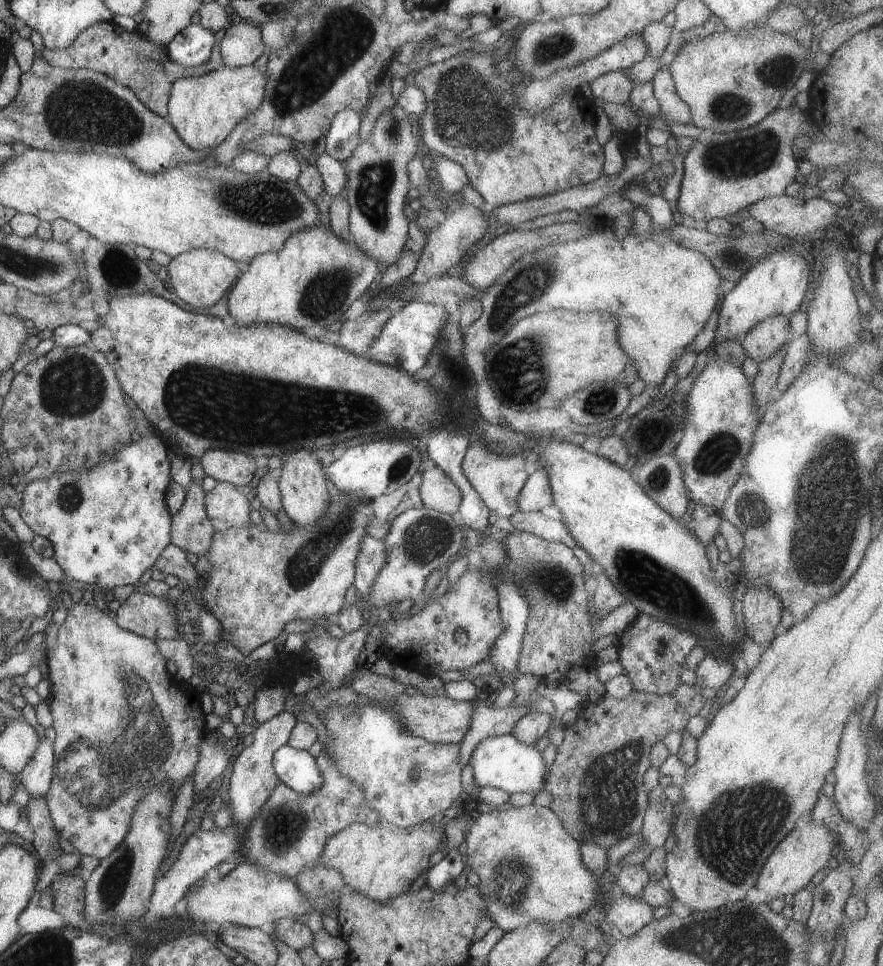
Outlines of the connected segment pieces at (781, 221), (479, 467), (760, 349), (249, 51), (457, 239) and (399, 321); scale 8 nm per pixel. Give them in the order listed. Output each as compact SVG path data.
M783 194L754 202L748 206L745 212L749 213L749 216L757 220L757 222L761 222L764 229L790 239L793 236L805 236L805 234L811 234L811 232L826 231L831 226L839 225L837 222L839 218L835 217L837 209L836 205L819 197L800 201Z
M477 438L477 440L471 440L466 448L460 467L463 476L469 481L471 488L481 497L487 510L508 518L517 511L517 493L523 486L529 472L524 464L524 458L523 452L515 452L513 455L496 455Z
M773 315L764 318L744 334L741 348L745 349L746 356L759 364L772 357L784 345L787 346L791 338L789 317Z
M251 22L233 24L225 29L219 44L220 56L225 66L237 68L251 65L267 47L262 41L260 27Z
M454 200L448 201L444 212L445 220L436 224L432 232L426 234L425 245L413 273L409 275L411 283L422 285L433 277L448 275L448 270L459 264L461 257L466 254L470 246L487 231L487 221L482 216L485 209L479 210L464 200L463 204L458 203Z
M409 301L388 318L373 342L370 342L365 357L369 357L370 361L397 367L411 375L428 361L428 354L448 317L449 313L443 305Z

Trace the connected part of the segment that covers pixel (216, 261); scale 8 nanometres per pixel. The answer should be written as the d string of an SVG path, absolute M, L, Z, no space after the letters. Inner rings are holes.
M191 249L174 256L165 267L168 279L177 298L193 308L205 308L215 304L238 277L239 270L234 260L217 251Z

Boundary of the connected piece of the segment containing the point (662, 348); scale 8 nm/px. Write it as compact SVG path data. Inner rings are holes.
M629 183L622 188L622 196L626 198L632 205L636 205L642 210L644 210L647 215L651 217L652 222L652 232L645 237L638 237L633 233L627 233L623 240L617 242L617 238L614 238L614 231L609 227L603 228L599 227L599 230L594 233L589 233L583 235L581 238L575 239L574 241L567 241L563 244L549 245L532 253L527 253L521 255L521 258L518 258L501 276L496 278L496 281L483 290L482 297L480 298L480 303L482 306L481 316L477 318L475 322L472 322L465 332L462 341L462 352L465 354L469 350L473 352L478 352L479 354L486 355L487 351L495 344L498 343L509 329L515 324L520 318L525 318L533 314L533 312L541 313L545 311L552 311L555 309L565 309L568 311L579 311L580 313L588 313L591 311L603 311L613 315L616 318L616 337L621 349L623 352L632 360L638 376L641 377L644 384L647 387L659 387L662 383L662 380L667 374L667 372L672 368L673 363L669 358L671 358L671 351L675 348L684 348L687 346L694 338L697 336L697 333L704 328L709 315L713 312L715 305L717 304L717 287L719 282L721 282L721 277L717 274L717 271L713 268L713 265L709 262L709 259L703 254L698 253L697 251L686 249L680 244L673 242L671 237L668 235L668 228L672 225L670 220L672 219L671 211L669 211L669 205L667 201L661 195L652 195L648 191L643 192L638 185Z

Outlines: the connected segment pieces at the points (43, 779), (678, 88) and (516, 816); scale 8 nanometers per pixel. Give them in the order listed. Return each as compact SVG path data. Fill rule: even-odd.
M44 738L38 745L29 762L19 773L19 781L32 798L44 797L50 787L53 774L54 752L52 743Z
M766 24L763 26L759 25L747 25L746 27L741 27L738 32L734 35L732 31L725 28L723 33L713 32L704 38L697 38L693 41L684 42L683 46L680 45L679 50L675 54L671 63L668 64L667 68L670 77L673 79L673 86L677 96L689 107L690 119L693 126L699 128L709 128L713 133L728 133L731 131L736 131L739 129L747 128L748 126L757 124L760 120L763 120L773 109L776 108L777 103L781 100L784 92L793 86L793 83L799 78L799 74L805 71L806 63L808 58L808 52L804 48L797 44L793 38L793 34L783 34L776 33L767 27Z
M524 805L491 808L486 813L475 814L464 839L465 866L479 878L480 890L486 911L494 926L510 931L529 921L561 922L579 916L591 908L598 899L597 878L582 863L578 842L561 826L555 813L547 807Z

